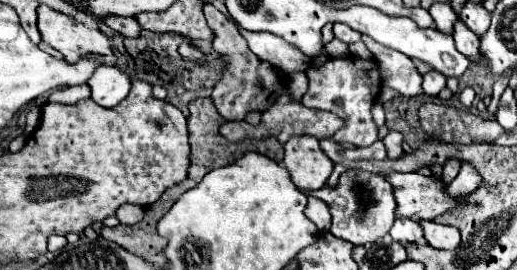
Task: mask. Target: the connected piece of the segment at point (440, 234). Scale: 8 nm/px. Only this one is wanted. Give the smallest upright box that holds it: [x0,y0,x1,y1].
[420,221,460,249]

